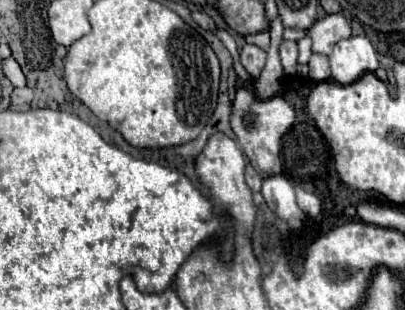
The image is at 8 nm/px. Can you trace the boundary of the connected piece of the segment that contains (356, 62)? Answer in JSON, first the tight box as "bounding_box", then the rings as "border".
{"bounding_box":[330,35,380,85],"border":[[[352,35],[350,39],[340,39],[330,55],[330,65],[334,81],[342,85],[348,85],[364,73],[376,71],[380,67],[378,53],[366,35]]]}

